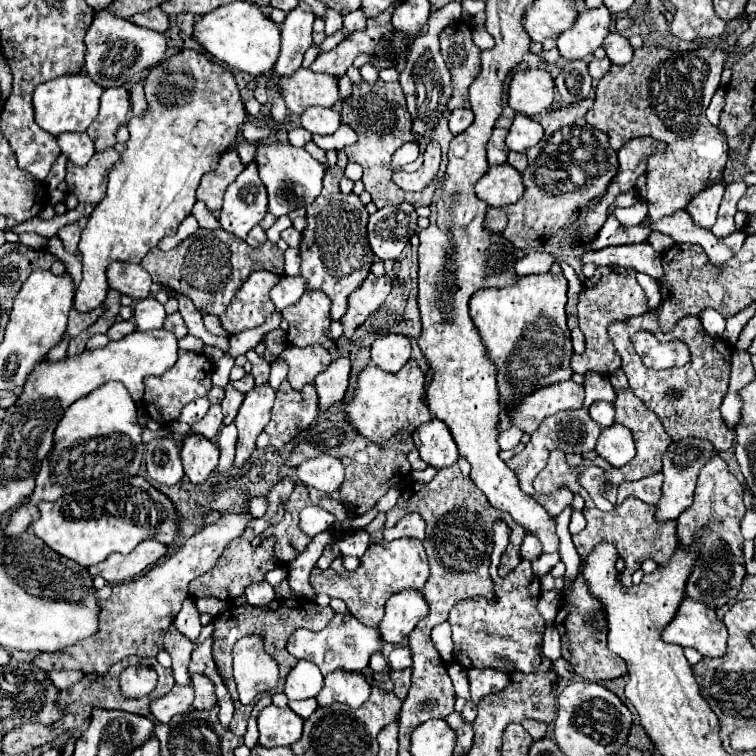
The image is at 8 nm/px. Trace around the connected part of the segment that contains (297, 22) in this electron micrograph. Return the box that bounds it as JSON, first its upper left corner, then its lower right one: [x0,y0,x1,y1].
[274,6,312,76]

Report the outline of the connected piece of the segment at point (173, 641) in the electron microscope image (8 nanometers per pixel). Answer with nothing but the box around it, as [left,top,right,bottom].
[164,626,194,686]

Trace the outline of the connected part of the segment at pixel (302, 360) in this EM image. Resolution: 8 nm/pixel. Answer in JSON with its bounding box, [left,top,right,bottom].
[280,346,332,390]

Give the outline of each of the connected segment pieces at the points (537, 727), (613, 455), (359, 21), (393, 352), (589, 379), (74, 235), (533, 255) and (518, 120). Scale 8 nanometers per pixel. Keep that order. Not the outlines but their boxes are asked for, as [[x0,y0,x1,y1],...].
[[522,720,548,740],[596,424,636,468],[344,9,366,34],[370,334,410,372],[584,374,616,408],[58,218,86,256],[514,250,556,276],[506,114,542,152]]

